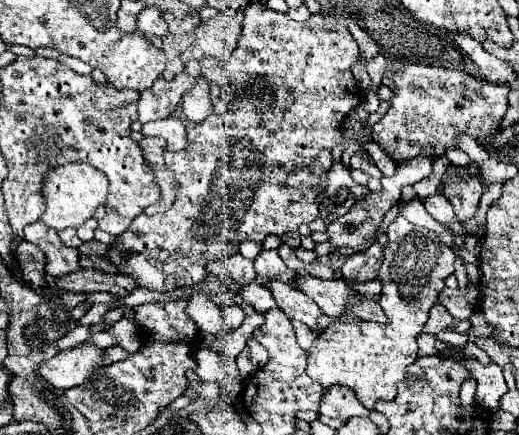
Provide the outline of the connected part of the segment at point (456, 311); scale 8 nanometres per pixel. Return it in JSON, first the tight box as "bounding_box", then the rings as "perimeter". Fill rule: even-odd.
{"bounding_box":[439,284,481,320],"perimeter":[[[475,284],[467,286],[465,292],[461,292],[459,288],[457,290],[443,288],[443,292],[439,294],[439,304],[445,304],[453,318],[465,320],[471,316],[473,308],[479,304],[479,298],[481,298],[481,292],[479,292],[479,286]]]}

